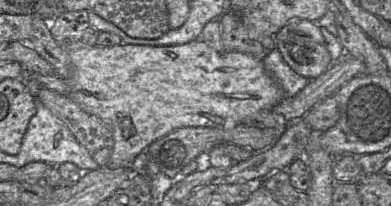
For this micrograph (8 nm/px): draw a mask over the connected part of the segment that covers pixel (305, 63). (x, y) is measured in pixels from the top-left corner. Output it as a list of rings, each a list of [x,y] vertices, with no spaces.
[[[293,18],[273,36],[275,48],[287,65],[309,80],[333,63],[320,28],[316,22]]]

